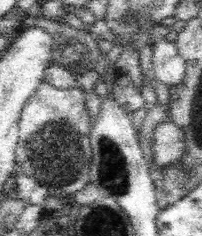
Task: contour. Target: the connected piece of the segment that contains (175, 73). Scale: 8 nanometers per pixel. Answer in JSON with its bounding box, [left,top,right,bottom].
[152,39,186,87]

